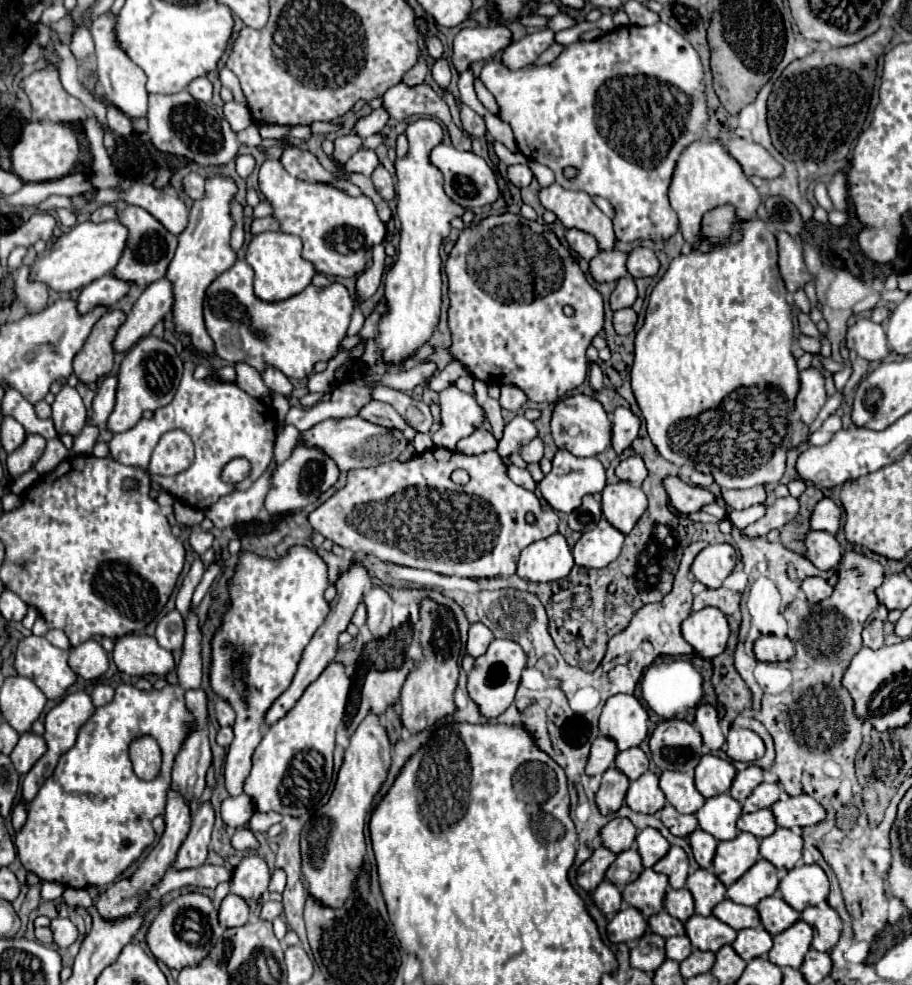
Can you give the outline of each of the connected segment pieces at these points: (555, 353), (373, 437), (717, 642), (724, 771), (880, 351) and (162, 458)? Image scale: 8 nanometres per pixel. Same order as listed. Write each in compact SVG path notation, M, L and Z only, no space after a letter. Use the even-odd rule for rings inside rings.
M516 214L488 216L482 222L462 230L448 256L446 276L452 302L450 354L476 380L498 386L512 384L524 390L528 400L548 404L558 402L570 390L578 388L586 380L588 376L586 348L604 326L604 302L600 292L594 286L590 286L590 282L582 274L570 252L560 244L556 234L548 226L538 224L534 220L526 220ZM564 304L570 304L574 308L572 318L564 316L562 312Z
M360 416L352 418L328 418L318 422L306 432L300 432L300 444L314 448L320 446L320 450L336 462L340 472L348 472L352 468L368 468L368 466L378 466L382 462L390 462L400 456L400 452L406 446L406 438L402 436L400 430L388 430L376 424L370 424L368 420L362 420Z
M702 608L682 622L682 636L702 658L714 658L726 648L728 620L718 608Z
M704 754L700 764L696 766L696 774L694 774L696 790L704 798L724 794L724 792L728 792L734 776L736 776L736 768L732 766L732 762L712 756L712 754Z
M858 318L854 326L848 328L846 334L846 346L848 350L854 350L860 358L868 362L880 362L888 354L888 342L884 328L880 324L874 324L868 318Z
M170 430L160 438L158 446L154 448L154 474L174 476L178 472L184 472L192 464L192 460L194 444L190 436L182 430Z

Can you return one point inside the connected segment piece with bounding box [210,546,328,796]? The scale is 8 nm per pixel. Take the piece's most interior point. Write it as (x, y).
(276, 606)

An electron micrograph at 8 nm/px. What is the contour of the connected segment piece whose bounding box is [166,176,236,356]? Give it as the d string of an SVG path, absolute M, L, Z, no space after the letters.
M214 176L206 180L206 196L204 200L196 200L194 206L190 208L190 222L186 230L178 236L178 248L166 272L166 280L172 282L172 294L174 294L174 304L172 304L174 330L188 334L192 338L192 346L206 356L216 356L216 350L212 338L204 328L204 318L202 318L204 292L216 276L226 272L236 262L236 252L230 248L230 230L232 230L230 200L234 198L234 194L236 194L236 184L230 178Z

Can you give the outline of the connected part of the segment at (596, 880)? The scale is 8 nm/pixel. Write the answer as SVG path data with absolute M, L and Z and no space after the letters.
M600 846L592 852L592 856L578 868L578 874L576 874L576 884L586 890L586 892L592 892L602 880L604 880L604 872L606 868L614 862L614 854Z

